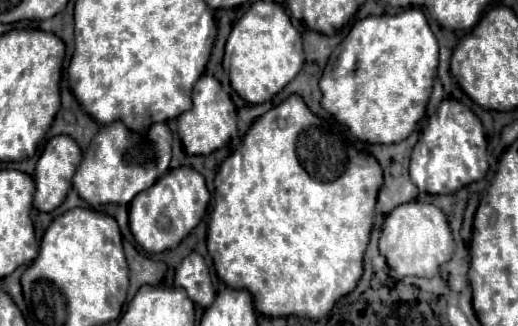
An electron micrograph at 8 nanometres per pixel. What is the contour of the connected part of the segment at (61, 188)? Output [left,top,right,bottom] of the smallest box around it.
[35,135,81,211]

